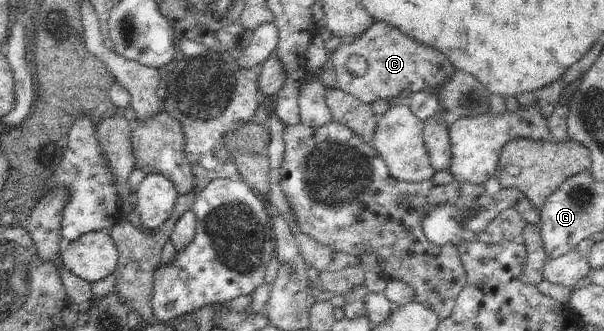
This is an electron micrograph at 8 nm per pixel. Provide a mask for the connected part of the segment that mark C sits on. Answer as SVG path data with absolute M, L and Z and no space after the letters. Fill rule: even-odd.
M382 20L375 21L359 38L341 43L331 57L336 74L335 87L367 104L376 100L398 102L401 99L398 95L404 89L410 91L410 97L418 91L436 92L455 72L452 62L441 51L406 37ZM352 54L361 55L366 60L367 70L362 77L353 77L346 70L346 61Z

